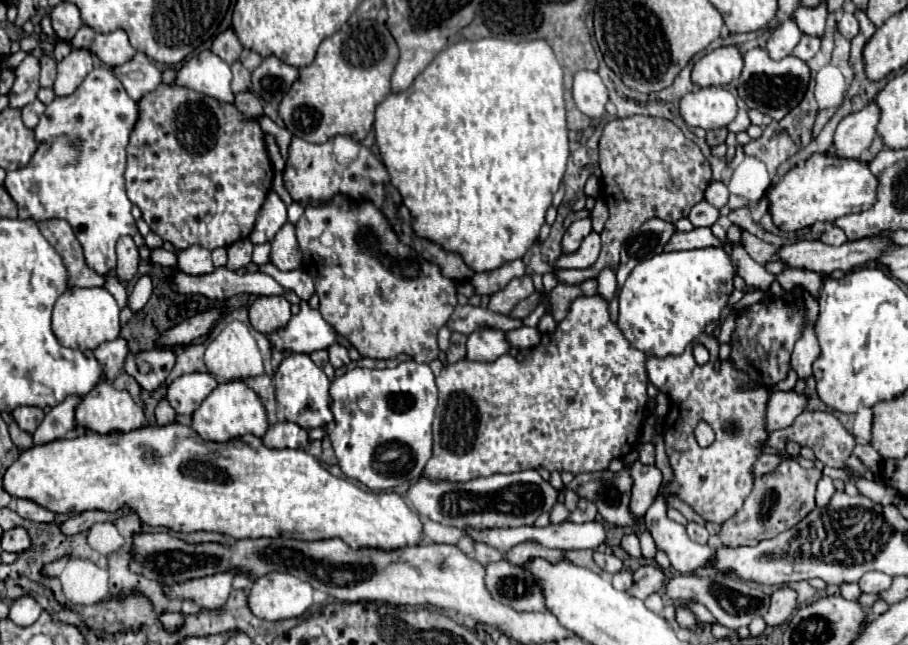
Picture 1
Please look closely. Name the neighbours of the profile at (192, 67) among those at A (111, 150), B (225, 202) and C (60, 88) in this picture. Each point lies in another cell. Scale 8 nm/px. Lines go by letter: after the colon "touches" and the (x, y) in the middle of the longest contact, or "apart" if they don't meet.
A: apart
B: touches (203, 93)
C: apart

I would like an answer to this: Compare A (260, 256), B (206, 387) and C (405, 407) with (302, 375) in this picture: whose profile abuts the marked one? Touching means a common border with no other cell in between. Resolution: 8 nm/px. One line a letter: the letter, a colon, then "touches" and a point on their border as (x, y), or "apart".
A: apart
B: apart
C: touches (329, 404)

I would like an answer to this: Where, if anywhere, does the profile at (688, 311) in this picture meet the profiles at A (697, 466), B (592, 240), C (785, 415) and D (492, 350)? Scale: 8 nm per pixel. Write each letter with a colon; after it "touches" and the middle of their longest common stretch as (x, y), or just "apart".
A: touches (675, 354)
B: apart
C: apart
D: apart

